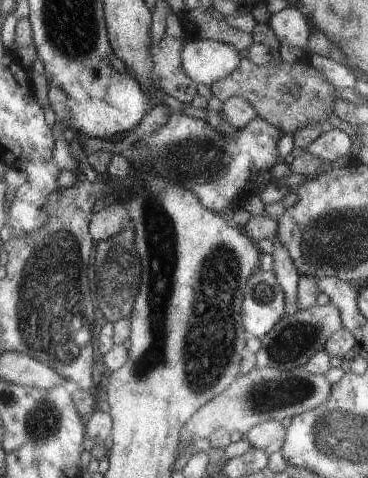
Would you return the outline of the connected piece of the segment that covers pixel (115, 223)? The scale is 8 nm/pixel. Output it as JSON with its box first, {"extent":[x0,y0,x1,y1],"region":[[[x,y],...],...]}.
{"extent":[87,201,130,243],"region":[[[123,201],[106,202],[103,209],[93,213],[87,231],[94,243],[112,237],[130,224]]]}

